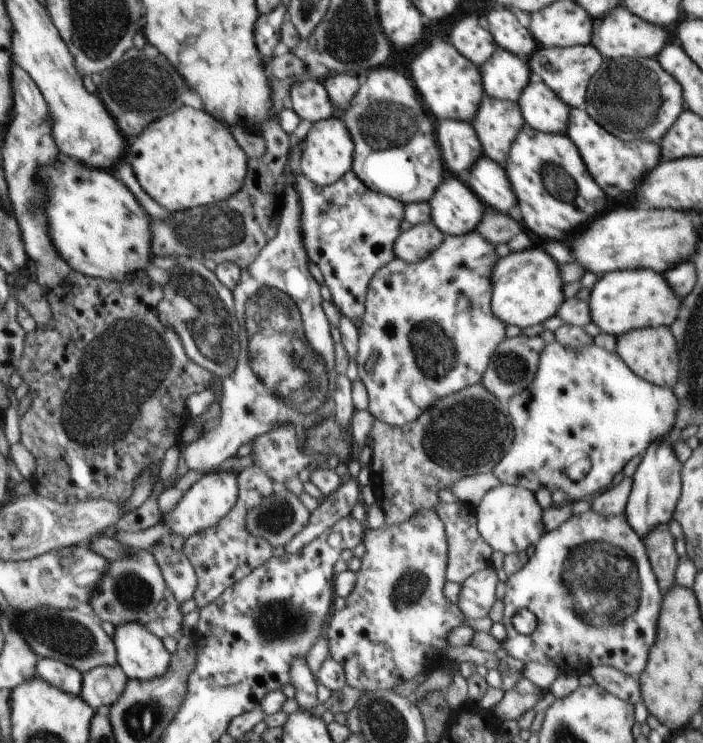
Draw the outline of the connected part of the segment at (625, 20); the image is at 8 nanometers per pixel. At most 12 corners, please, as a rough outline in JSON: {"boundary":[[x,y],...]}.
{"boundary":[[620,4],[596,19],[591,44],[604,59],[656,58],[666,28]]}

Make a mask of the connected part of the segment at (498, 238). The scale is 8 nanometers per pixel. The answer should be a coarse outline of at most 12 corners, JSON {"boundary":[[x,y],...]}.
{"boundary":[[486,207],[476,231],[492,245],[520,232],[516,220]]}

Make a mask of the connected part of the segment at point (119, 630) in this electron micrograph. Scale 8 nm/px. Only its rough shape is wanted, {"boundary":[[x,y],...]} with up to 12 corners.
{"boundary":[[138,622],[116,626],[117,664],[142,682],[171,662],[160,637]]}

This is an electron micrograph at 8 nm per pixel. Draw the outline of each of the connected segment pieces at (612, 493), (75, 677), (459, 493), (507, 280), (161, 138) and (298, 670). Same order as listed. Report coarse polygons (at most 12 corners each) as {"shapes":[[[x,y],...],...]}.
{"shapes":[[[633,477],[593,498],[600,516],[625,514]],[[40,657],[36,673],[51,686],[80,697],[74,666]],[[494,472],[456,480],[451,491],[459,502],[476,508],[488,490],[502,482]],[[542,250],[492,268],[491,308],[522,330],[566,300],[560,264]],[[181,106],[126,150],[174,213],[240,192],[249,159],[224,122]],[[304,658],[290,664],[290,685],[300,708],[318,706],[317,684]]]}

